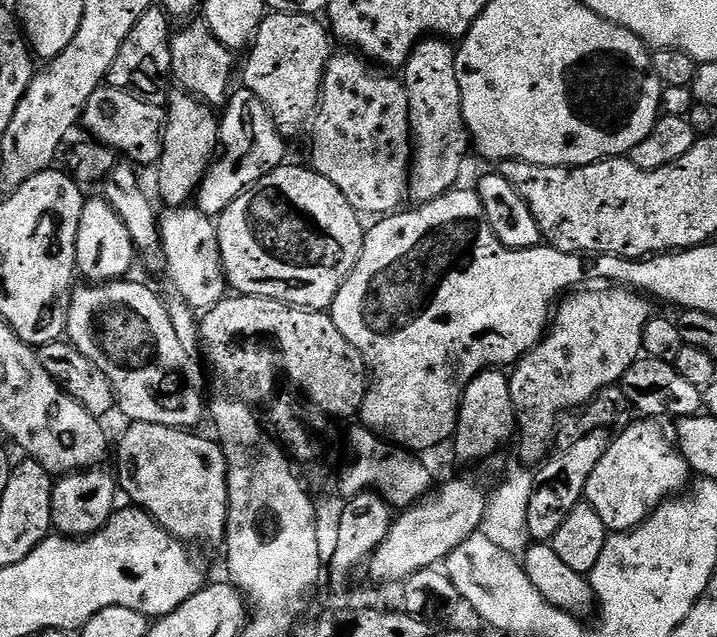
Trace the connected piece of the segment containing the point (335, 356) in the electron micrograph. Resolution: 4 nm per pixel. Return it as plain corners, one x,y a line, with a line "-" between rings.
232,294
207,309
198,323
202,352
204,348
209,362
233,380
245,397
260,400
270,395
276,375
285,372
329,417
355,417
364,404
370,383
368,365
342,338
342,330
334,326
327,311
294,308
265,296

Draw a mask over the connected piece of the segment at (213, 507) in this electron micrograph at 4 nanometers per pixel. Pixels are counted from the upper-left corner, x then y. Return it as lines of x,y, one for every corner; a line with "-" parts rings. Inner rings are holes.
135,422
129,423
127,427
120,445
114,448
119,491
123,495
125,492
135,507
150,513
156,523
163,526
170,535
192,546
219,545
223,541
224,527
228,521
228,467
219,443
212,438
207,440
204,436
195,436
195,431
183,428

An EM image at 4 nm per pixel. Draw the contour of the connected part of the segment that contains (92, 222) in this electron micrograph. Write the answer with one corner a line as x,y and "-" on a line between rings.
103,195
85,199
82,206
82,218
78,226
76,239
76,271
85,276
89,285
110,284
113,280
122,280
129,275
132,263
138,257
136,243
130,238
130,230
118,218
114,206

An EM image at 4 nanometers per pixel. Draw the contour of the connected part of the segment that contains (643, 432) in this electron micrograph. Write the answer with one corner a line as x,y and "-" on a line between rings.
636,418
623,425
613,435
612,445
608,447
606,454
602,454
602,462
598,462
598,466
594,466
590,473
584,500
594,510
594,514
602,518
609,533
629,532
630,529
637,528
643,520
653,516
665,500
683,493
693,479
694,473
680,453
675,439
670,435
669,429
667,432
660,423
656,418

